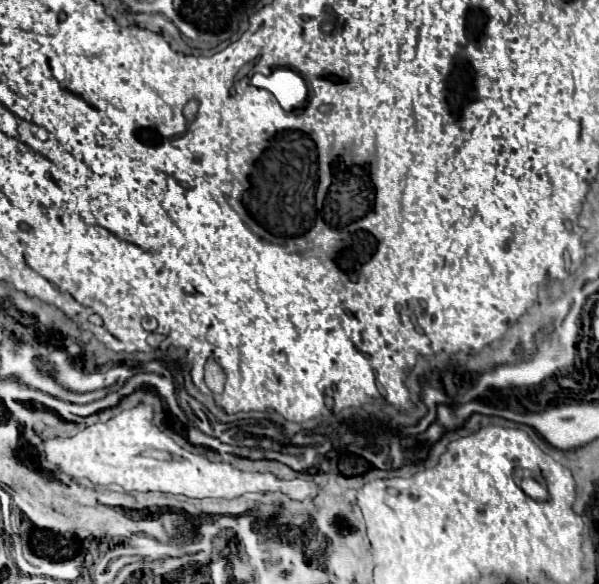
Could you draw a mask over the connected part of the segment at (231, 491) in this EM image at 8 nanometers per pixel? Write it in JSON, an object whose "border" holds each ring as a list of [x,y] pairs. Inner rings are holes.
{"border":[[[138,405],[122,411],[108,423],[86,427],[68,439],[46,441],[46,459],[58,465],[74,479],[90,479],[92,483],[116,483],[126,491],[164,491],[188,497],[238,497],[246,491],[284,491],[292,499],[316,495],[316,487],[304,479],[278,481],[270,473],[240,473],[226,463],[210,463],[204,457],[180,449],[170,437],[152,427],[152,409]]]}

